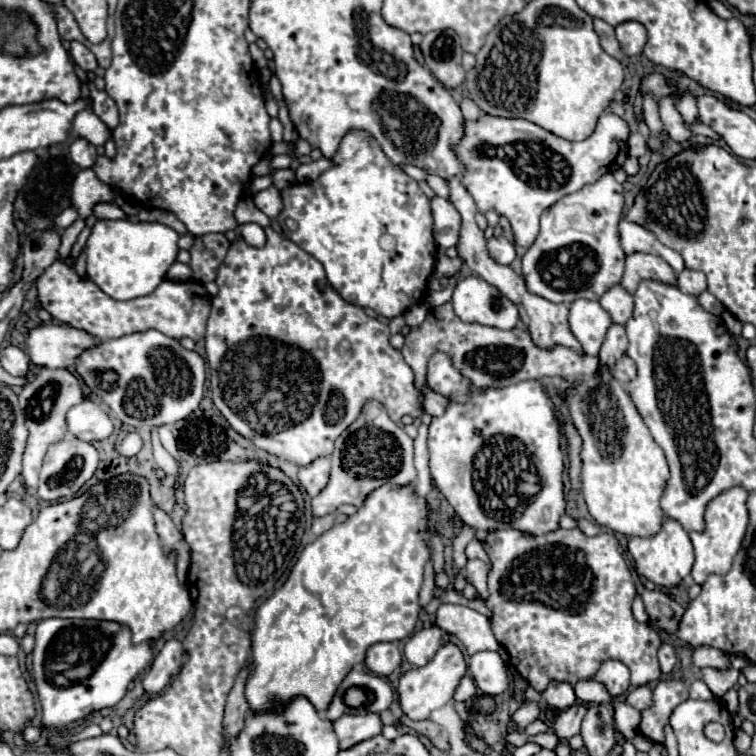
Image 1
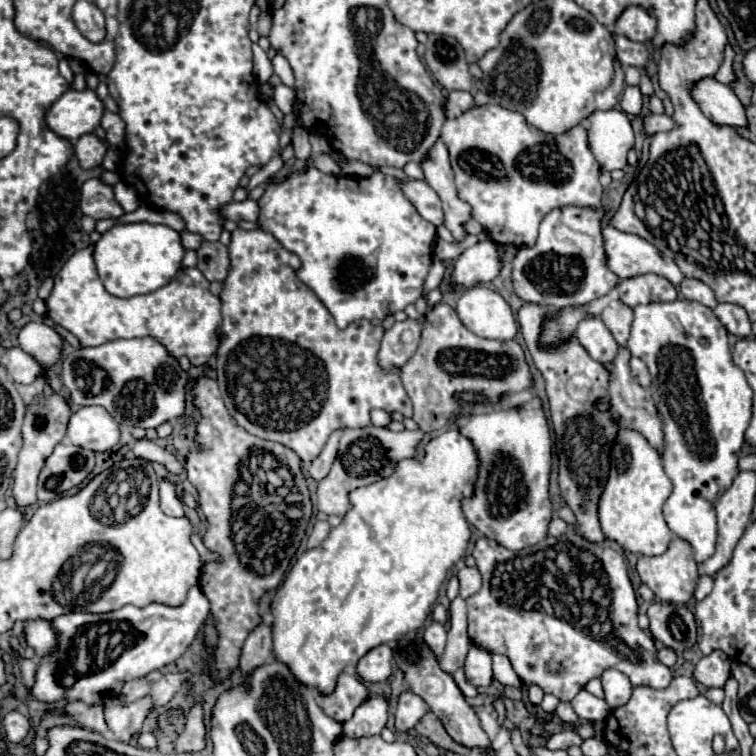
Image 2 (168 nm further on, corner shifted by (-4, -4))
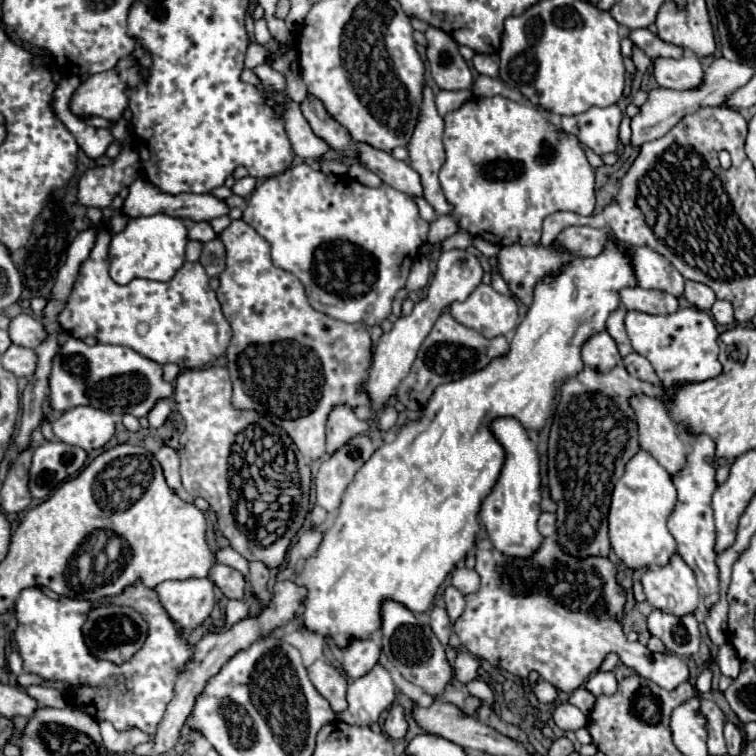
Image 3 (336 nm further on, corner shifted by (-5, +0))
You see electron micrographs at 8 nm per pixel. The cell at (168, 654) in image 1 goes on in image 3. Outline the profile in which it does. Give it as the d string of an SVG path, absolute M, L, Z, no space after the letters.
M101 720L99 726L101 726L101 736L103 736L105 748L111 752L117 752L117 754L131 752L137 744L151 740L145 732L139 732L139 728L129 728L127 732L119 732L119 730L115 730L113 724L107 724L107 720Z

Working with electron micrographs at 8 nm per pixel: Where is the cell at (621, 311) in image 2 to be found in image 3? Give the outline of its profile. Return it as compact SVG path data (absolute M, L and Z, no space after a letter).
M619 306L615 312L611 312L611 316L607 320L607 332L617 342L617 348L619 348L621 356L627 356L633 350L631 342L629 342L629 336L625 332L625 314L627 314L627 310L623 306Z

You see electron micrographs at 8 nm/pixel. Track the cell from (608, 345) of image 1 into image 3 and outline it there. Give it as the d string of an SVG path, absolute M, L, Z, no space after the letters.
M639 394L639 396L631 396L629 400L635 416L637 416L637 432L639 432L639 446L643 450L647 450L669 474L675 474L677 470L683 468L685 464L685 454L687 454L687 442L683 442L681 436L677 436L677 426L671 420L671 416L667 414L663 402L655 396L647 396L647 394Z

